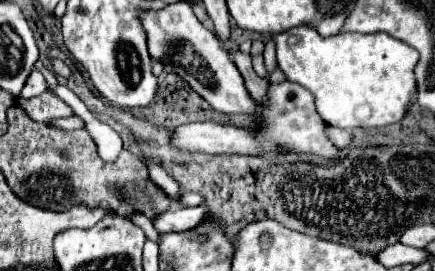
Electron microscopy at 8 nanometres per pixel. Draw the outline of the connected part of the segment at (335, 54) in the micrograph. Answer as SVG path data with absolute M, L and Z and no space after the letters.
M292 27L284 33L274 35L278 67L284 71L288 81L294 81L306 89L310 89L316 97L316 107L320 117L340 129L356 129L356 127L384 127L400 121L406 115L408 105L416 93L414 67L418 63L418 51L392 39L388 33L338 33L332 37L322 37L312 27Z

